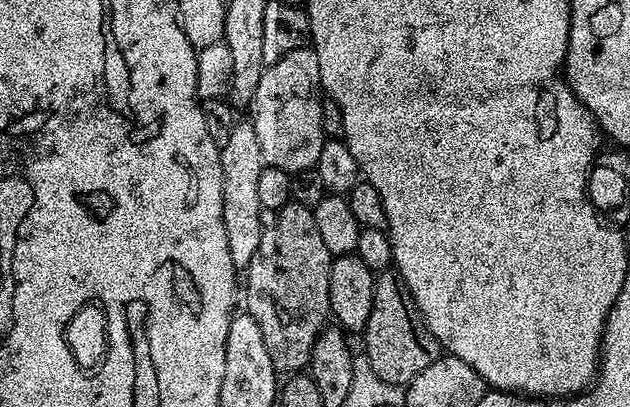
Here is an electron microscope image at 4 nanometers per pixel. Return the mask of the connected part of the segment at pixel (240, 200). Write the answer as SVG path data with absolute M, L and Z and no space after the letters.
M251 121L236 122L233 133L229 133L229 141L225 141L225 145L219 149L219 156L223 174L223 220L229 257L233 257L236 269L246 269L257 253L257 245L265 230L263 206L261 201L257 201L257 177L261 177L261 169L265 164Z

